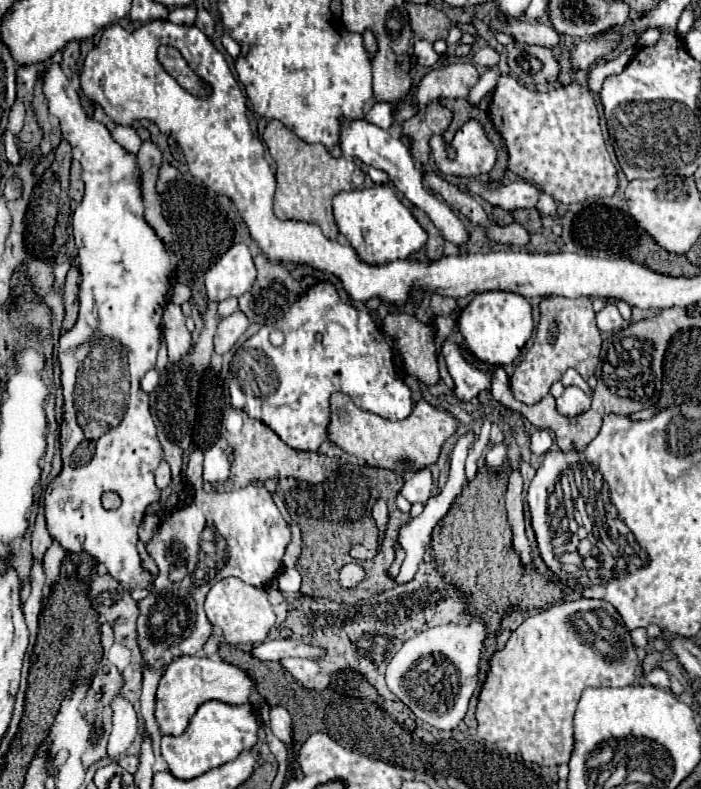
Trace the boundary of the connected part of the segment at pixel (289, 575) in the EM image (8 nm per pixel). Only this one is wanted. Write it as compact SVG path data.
M288 568L284 570L280 576L278 576L278 588L284 592L284 594L298 594L300 590L300 574L296 568Z

